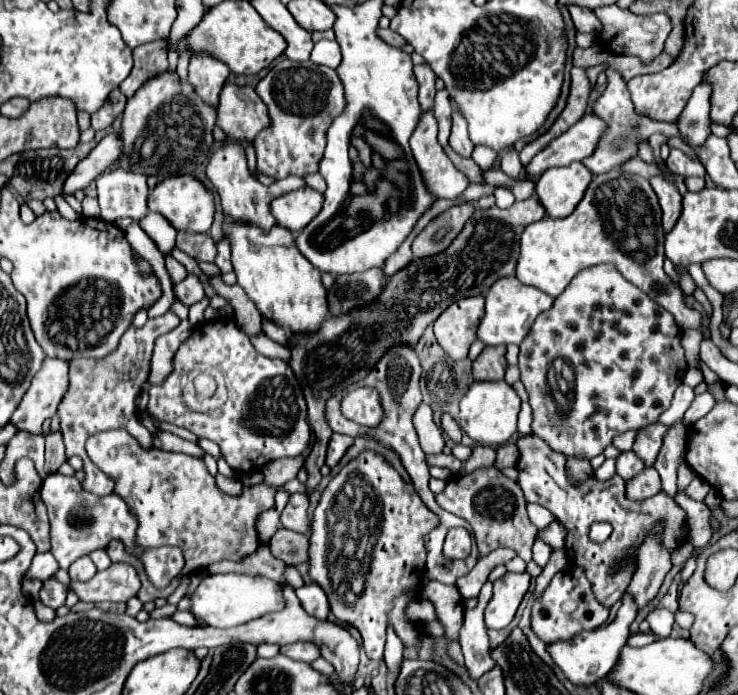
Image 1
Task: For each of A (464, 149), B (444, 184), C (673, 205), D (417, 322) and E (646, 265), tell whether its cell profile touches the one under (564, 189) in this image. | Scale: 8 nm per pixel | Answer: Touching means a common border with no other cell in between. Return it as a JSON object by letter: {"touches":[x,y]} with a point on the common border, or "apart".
{"A":"apart","B":"apart","C":"apart","D":{"touches":[541,203]},"E":{"touches":[575,207]}}

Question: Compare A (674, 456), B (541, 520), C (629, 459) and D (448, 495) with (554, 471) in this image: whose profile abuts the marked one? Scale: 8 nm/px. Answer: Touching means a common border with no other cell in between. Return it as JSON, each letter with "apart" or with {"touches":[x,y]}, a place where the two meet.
{"A":{"touches":[668,493]},"B":{"touches":[544,507]},"C":{"touches":[621,478]},"D":{"touches":[522,491]}}

